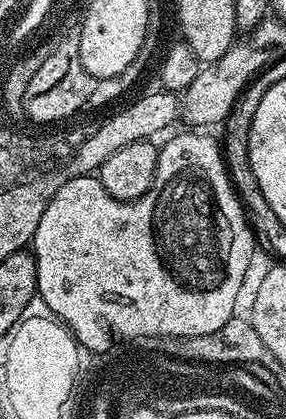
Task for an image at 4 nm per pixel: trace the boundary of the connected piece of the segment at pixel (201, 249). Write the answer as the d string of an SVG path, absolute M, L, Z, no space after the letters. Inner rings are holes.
M185 130L189 132L181 132L178 136L173 136L164 145L160 145L157 153L157 165L153 171L153 177L151 178L151 186L146 190L143 195L135 198L134 200L115 200L110 199L109 204L105 204L101 208L101 216L93 216L93 188L95 192L95 180L93 176L80 176L79 178L71 178L63 186L59 186L57 191L49 199L49 204L46 205L43 210L42 217L39 218L39 224L35 226L35 234L31 241L31 251L33 254L33 261L37 264L37 291L36 295L39 297L42 305L48 308L54 316L72 333L73 339L82 349L92 350L94 353L106 352L118 342L137 342L142 338L164 338L167 336L198 336L199 334L211 334L212 332L219 331L227 321L234 319L234 308L237 303L237 295L239 294L239 282L243 282L243 274L247 270L249 265L250 256L254 255L255 246L253 246L253 236L255 237L254 229L251 224L245 221L246 209L243 207L242 201L239 199L232 183L230 173L227 171L226 161L223 159L222 149L209 136L204 136L204 131L201 130Z

